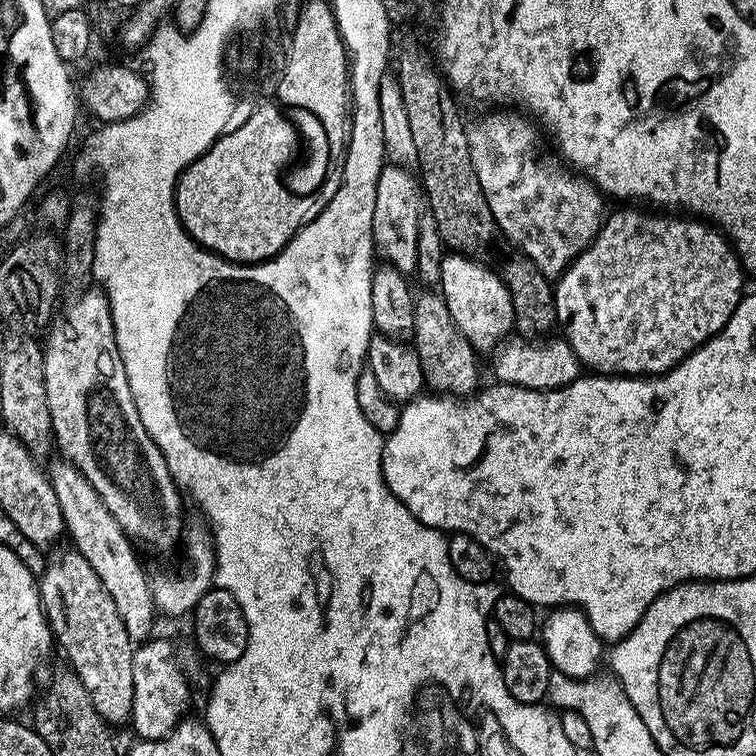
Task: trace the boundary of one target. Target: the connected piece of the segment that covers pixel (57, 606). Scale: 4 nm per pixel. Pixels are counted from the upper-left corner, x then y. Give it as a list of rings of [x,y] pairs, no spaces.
[[[74,546],[57,547],[57,552],[49,551],[46,556],[44,571],[39,573],[40,605],[44,607],[44,617],[52,631],[55,643],[68,655],[67,663],[73,672],[82,678],[82,686],[86,686],[86,694],[90,694],[90,702],[94,702],[94,710],[110,726],[116,726],[132,715],[134,702],[134,670],[132,669],[132,653],[134,642],[128,636],[126,626],[118,614],[118,606],[110,594],[106,594],[106,586],[98,574],[94,574],[94,566],[82,558],[82,554]]]

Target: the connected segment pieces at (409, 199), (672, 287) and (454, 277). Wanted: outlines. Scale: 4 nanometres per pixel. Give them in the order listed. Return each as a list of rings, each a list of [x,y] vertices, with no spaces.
[[[385,163],[384,169],[378,174],[378,186],[374,194],[374,222],[372,223],[372,242],[377,253],[384,255],[383,259],[399,272],[412,274],[416,272],[418,248],[418,226],[422,215],[422,189],[417,177],[407,168],[398,164]]]
[[[624,206],[621,212],[616,212],[607,217],[600,226],[600,232],[592,239],[592,245],[585,252],[580,252],[573,258],[564,273],[555,281],[556,311],[568,323],[566,339],[574,354],[580,359],[585,369],[596,374],[615,374],[617,376],[663,376],[676,364],[686,359],[697,348],[702,347],[706,341],[717,336],[730,322],[734,310],[738,306],[740,297],[745,291],[744,280],[746,273],[740,267],[740,258],[736,255],[727,236],[719,228],[700,218],[687,218],[679,220],[676,214],[656,214],[651,216],[648,212],[639,212],[639,207]]]
[[[468,254],[448,255],[441,259],[438,281],[438,291],[446,302],[446,310],[450,310],[454,326],[458,326],[460,333],[468,339],[477,353],[491,353],[511,333],[508,331],[513,331],[516,322],[508,288],[500,279],[499,272],[487,263],[479,264],[476,261],[479,259]]]

